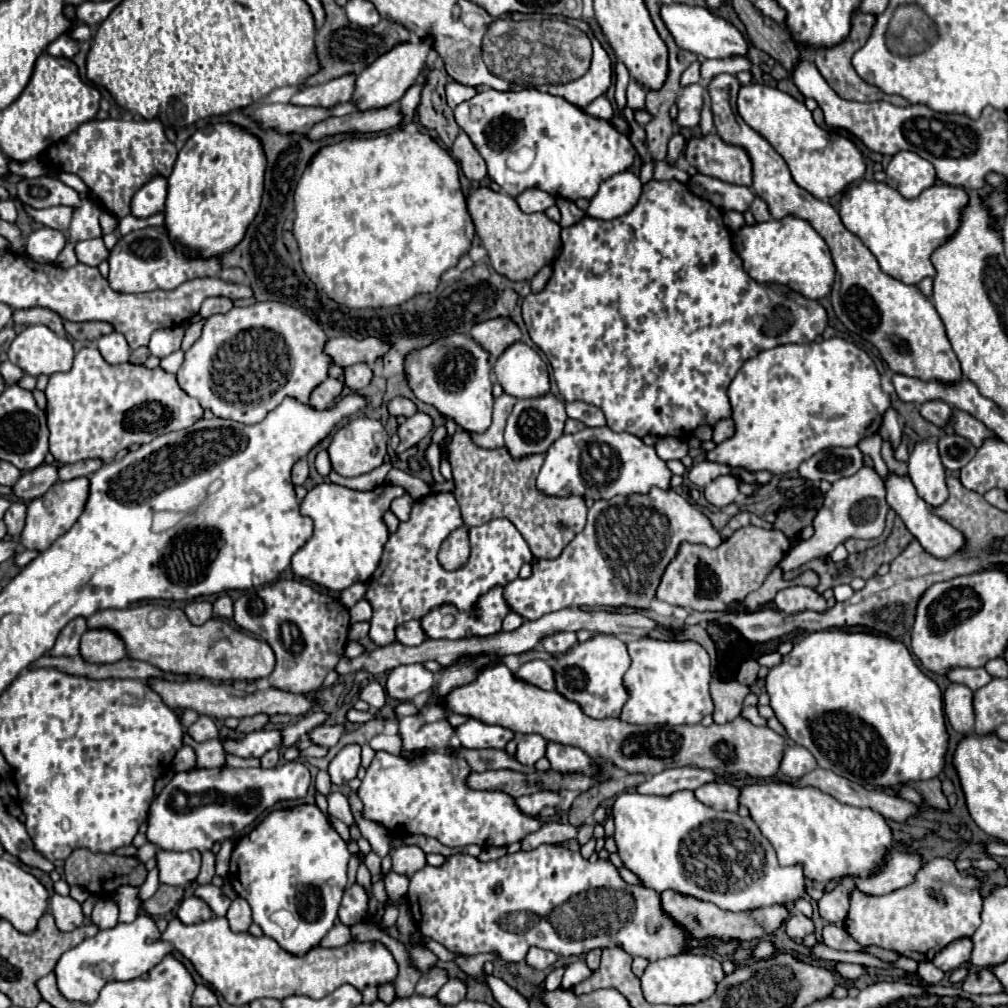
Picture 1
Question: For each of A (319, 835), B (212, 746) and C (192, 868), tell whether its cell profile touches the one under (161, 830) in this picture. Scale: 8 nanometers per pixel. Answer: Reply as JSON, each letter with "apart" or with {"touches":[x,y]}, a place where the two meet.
{"A":{"touches":[259,820]},"B":{"touches":[210,767]},"C":{"touches":[180,850]}}

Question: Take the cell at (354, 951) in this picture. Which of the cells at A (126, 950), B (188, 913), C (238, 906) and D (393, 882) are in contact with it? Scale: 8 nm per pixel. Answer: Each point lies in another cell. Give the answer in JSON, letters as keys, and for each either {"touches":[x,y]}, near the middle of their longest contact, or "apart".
{"A":{"touches":[166,940]},"B":{"touches":[191,923]},"C":{"touches":[233,929]},"D":"apart"}

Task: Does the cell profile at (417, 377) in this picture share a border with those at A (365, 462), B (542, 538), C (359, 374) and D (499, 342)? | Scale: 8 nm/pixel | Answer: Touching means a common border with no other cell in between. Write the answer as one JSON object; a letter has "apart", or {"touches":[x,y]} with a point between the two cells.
{"A":"apart","B":{"touches":[464,430]},"C":"apart","D":{"touches":[481,347]}}

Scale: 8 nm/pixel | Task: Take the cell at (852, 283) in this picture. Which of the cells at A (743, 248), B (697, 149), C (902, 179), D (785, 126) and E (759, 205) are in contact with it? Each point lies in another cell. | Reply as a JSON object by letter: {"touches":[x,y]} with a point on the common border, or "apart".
{"A":{"touches":[820,236]},"B":{"touches":[740,148]},"C":"apart","D":{"touches":[774,150]},"E":{"touches":[766,204]}}

